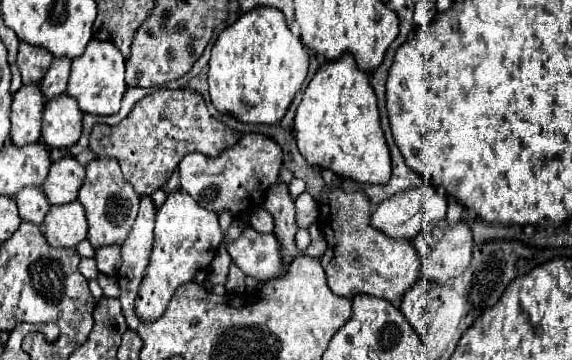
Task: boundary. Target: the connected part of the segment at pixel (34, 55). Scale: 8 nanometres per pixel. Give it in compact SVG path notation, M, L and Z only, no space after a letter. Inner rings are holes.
M27 43L19 45L17 65L21 69L23 83L39 83L45 77L51 61L53 55L49 55L49 51L43 51L43 47L27 45Z

